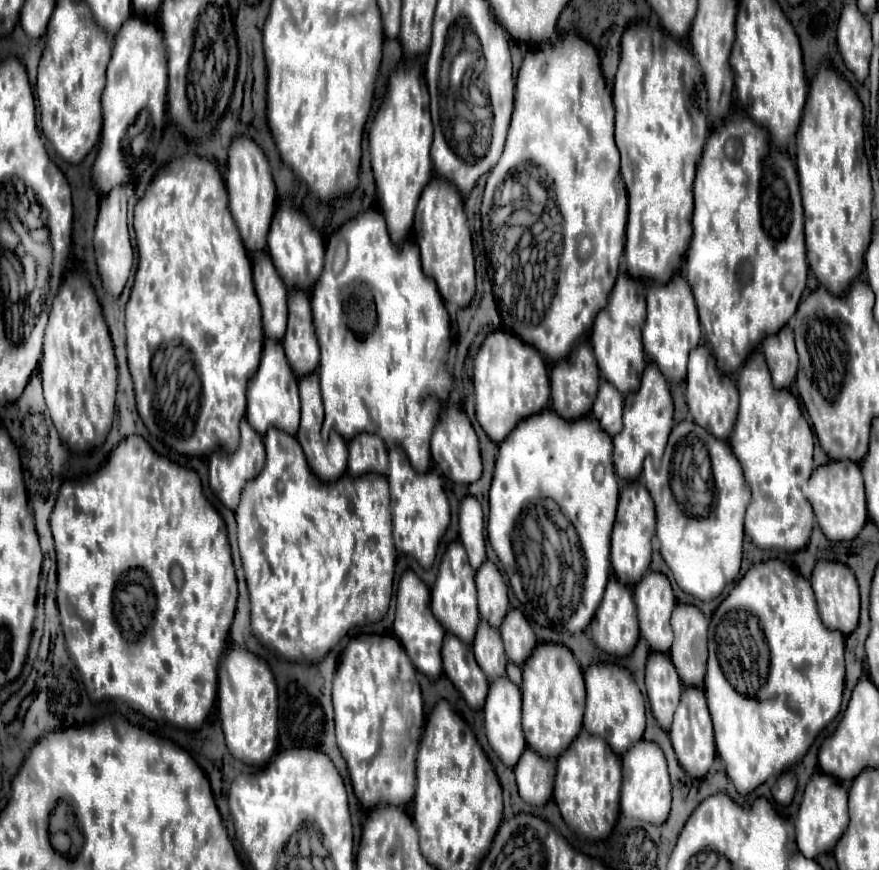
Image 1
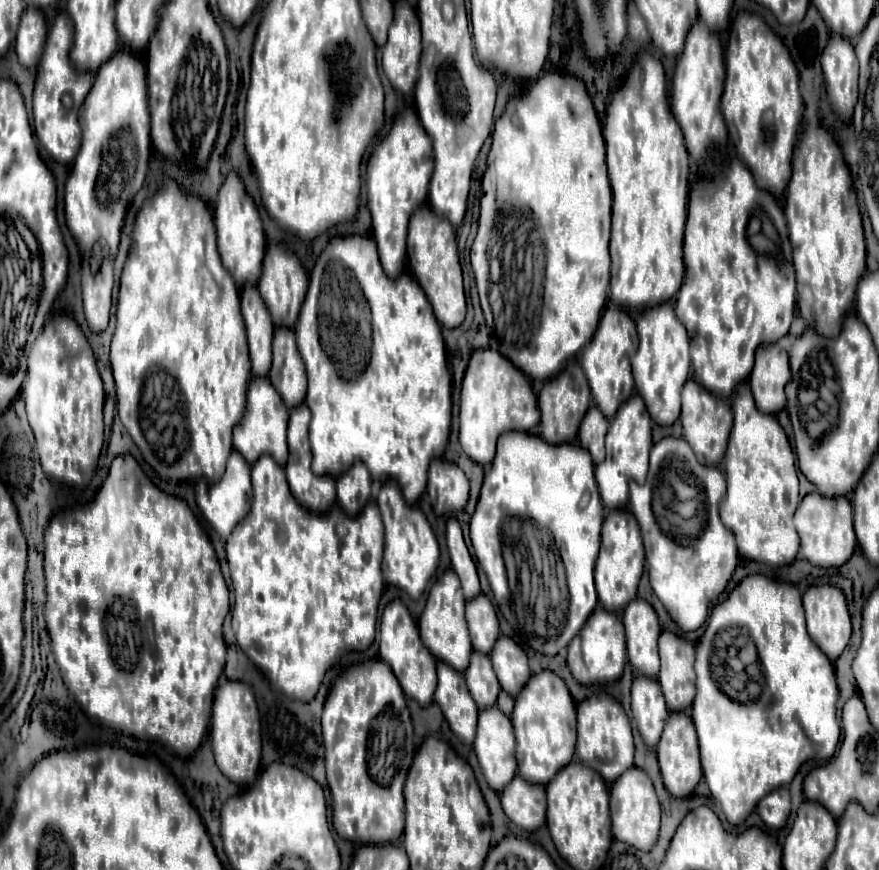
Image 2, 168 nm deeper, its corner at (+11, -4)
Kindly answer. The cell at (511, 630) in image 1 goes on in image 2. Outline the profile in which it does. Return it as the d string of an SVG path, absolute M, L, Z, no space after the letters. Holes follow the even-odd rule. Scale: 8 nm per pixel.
M500 635L494 643L494 649L490 651L490 659L502 689L516 697L516 693L522 689L522 685L526 685L530 677L528 657L524 649L512 637Z

